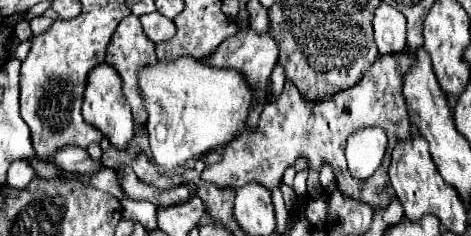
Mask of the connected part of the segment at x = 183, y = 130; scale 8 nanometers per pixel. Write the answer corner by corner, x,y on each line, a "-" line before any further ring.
180,56
176,60
158,60
156,64
138,68
138,90
148,112
146,132
150,136
150,148
154,164
166,172
174,172
186,160
212,152
218,146
226,146
238,138
248,122
248,112
256,104
256,96
244,76
234,68
214,68
202,64
192,56

